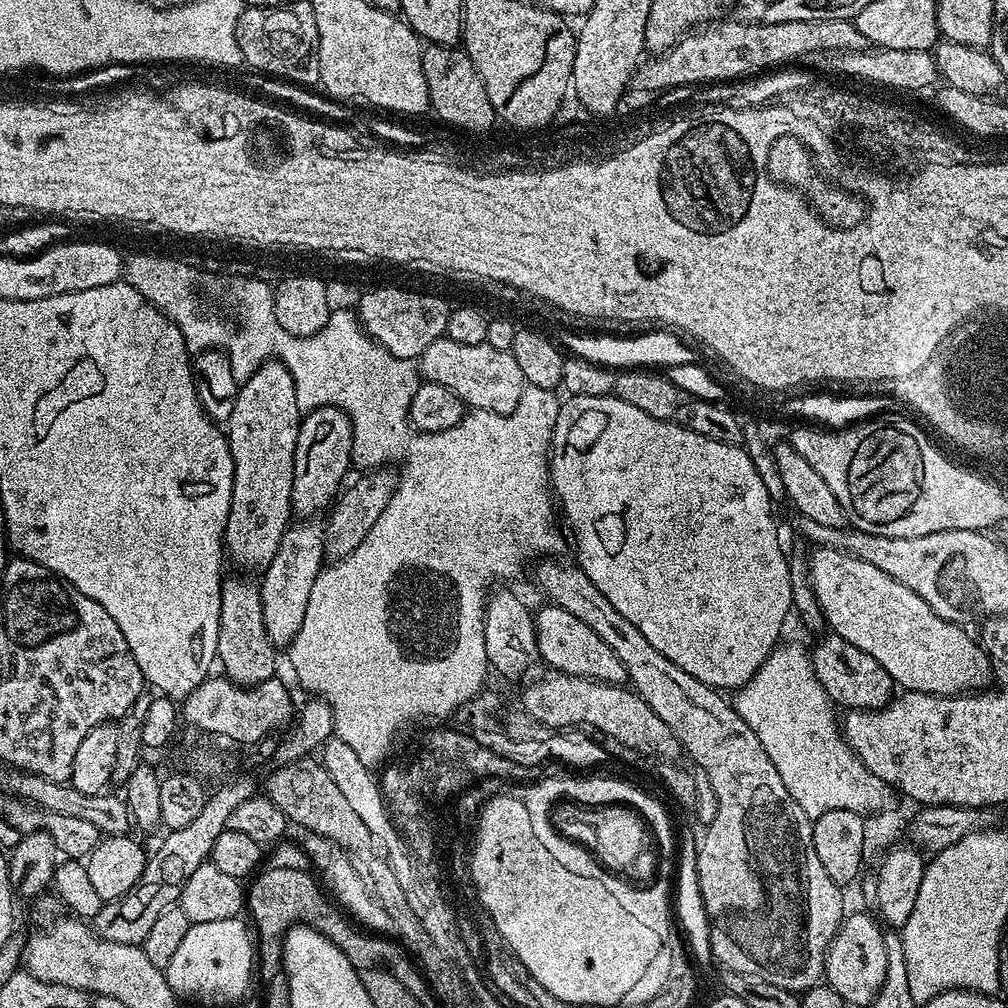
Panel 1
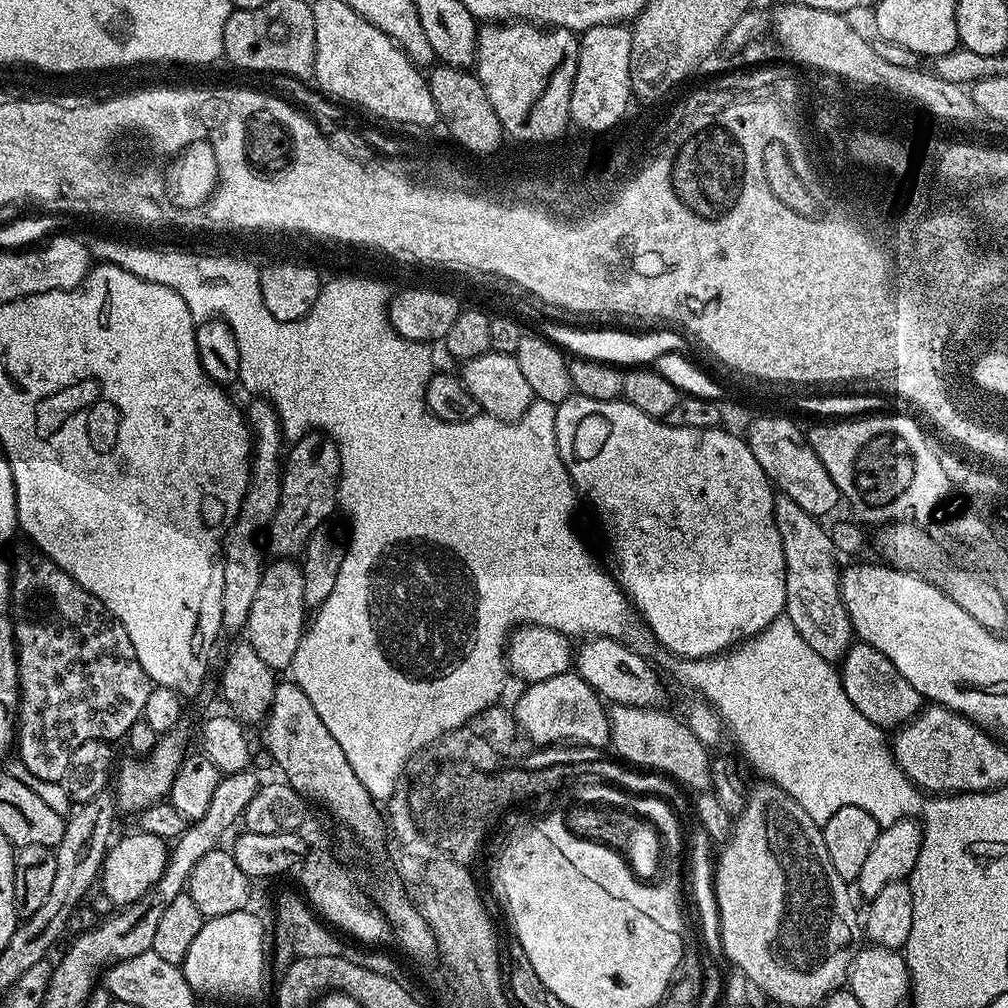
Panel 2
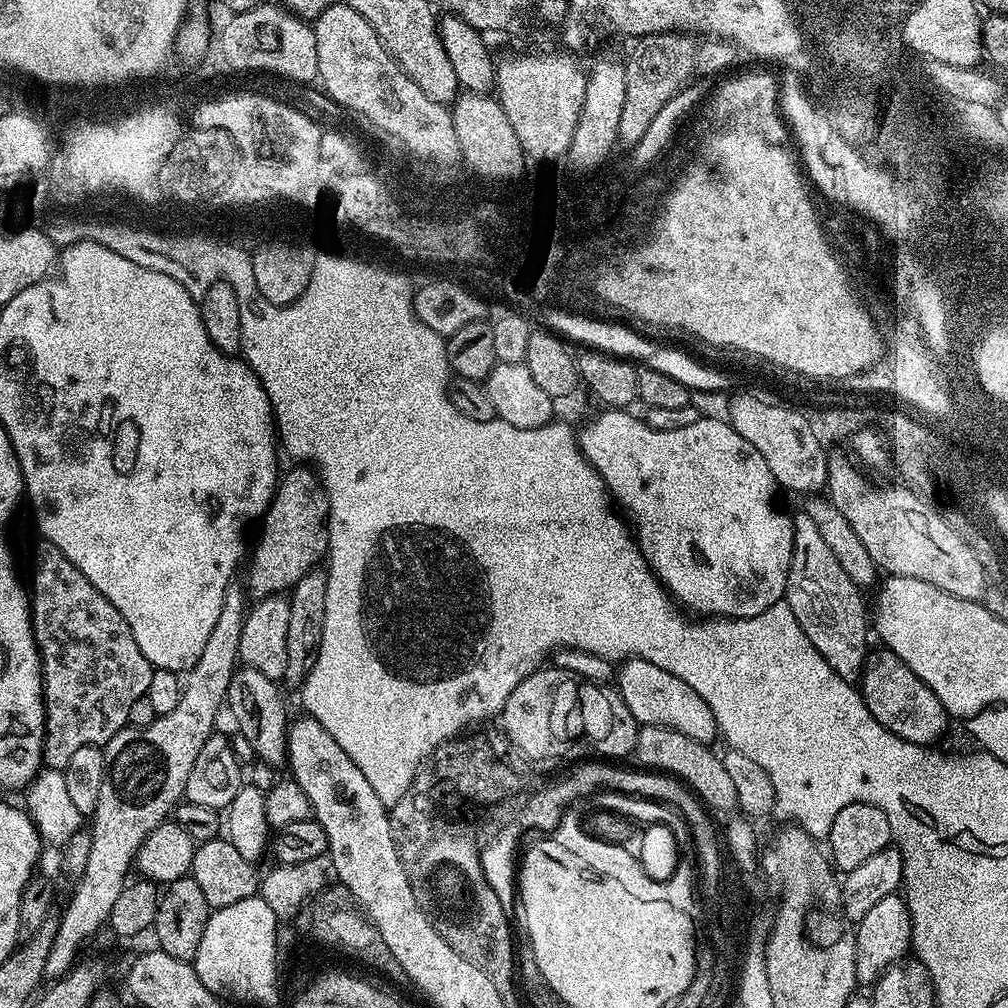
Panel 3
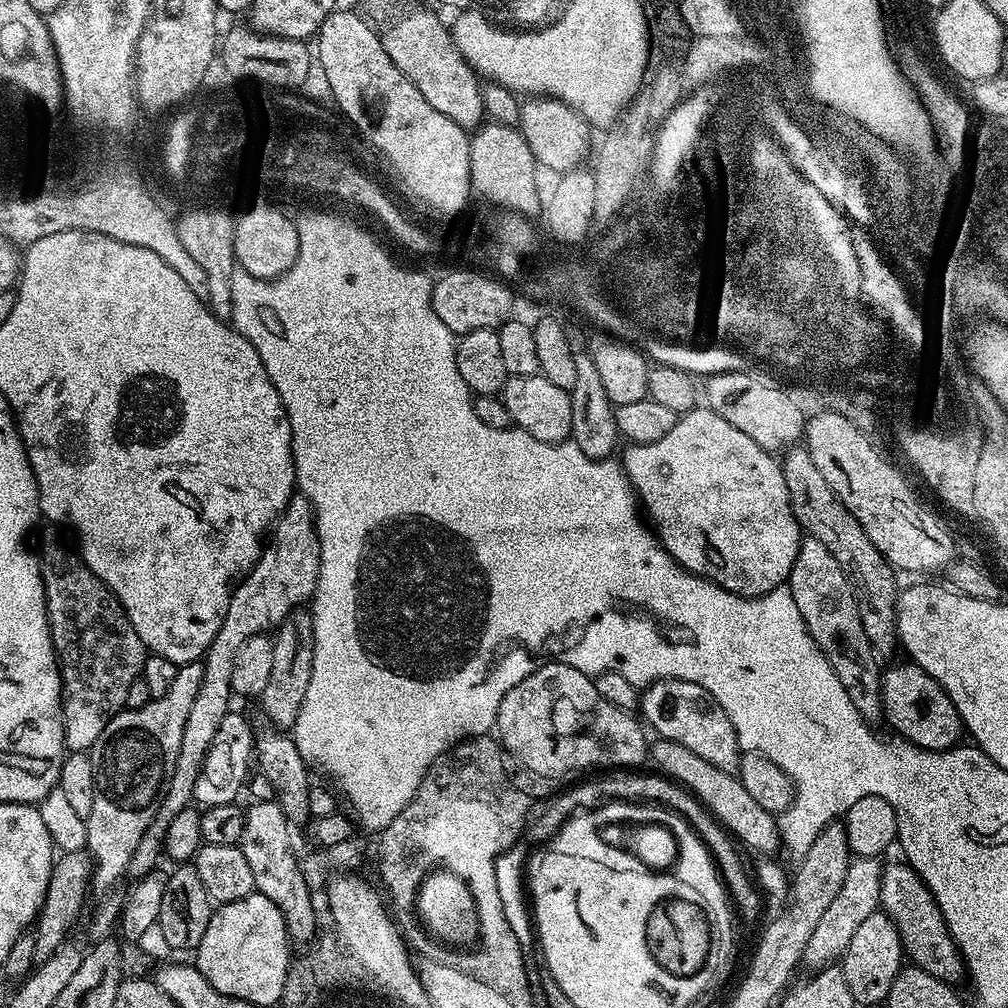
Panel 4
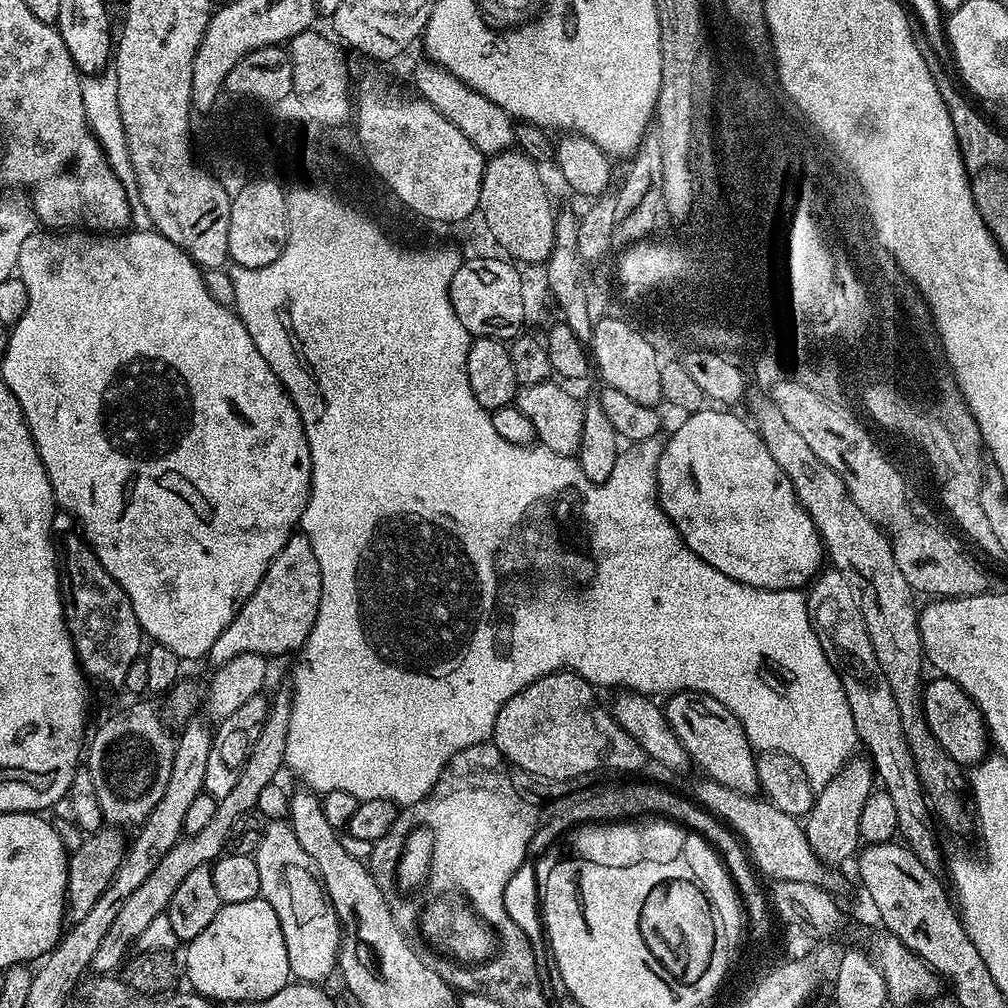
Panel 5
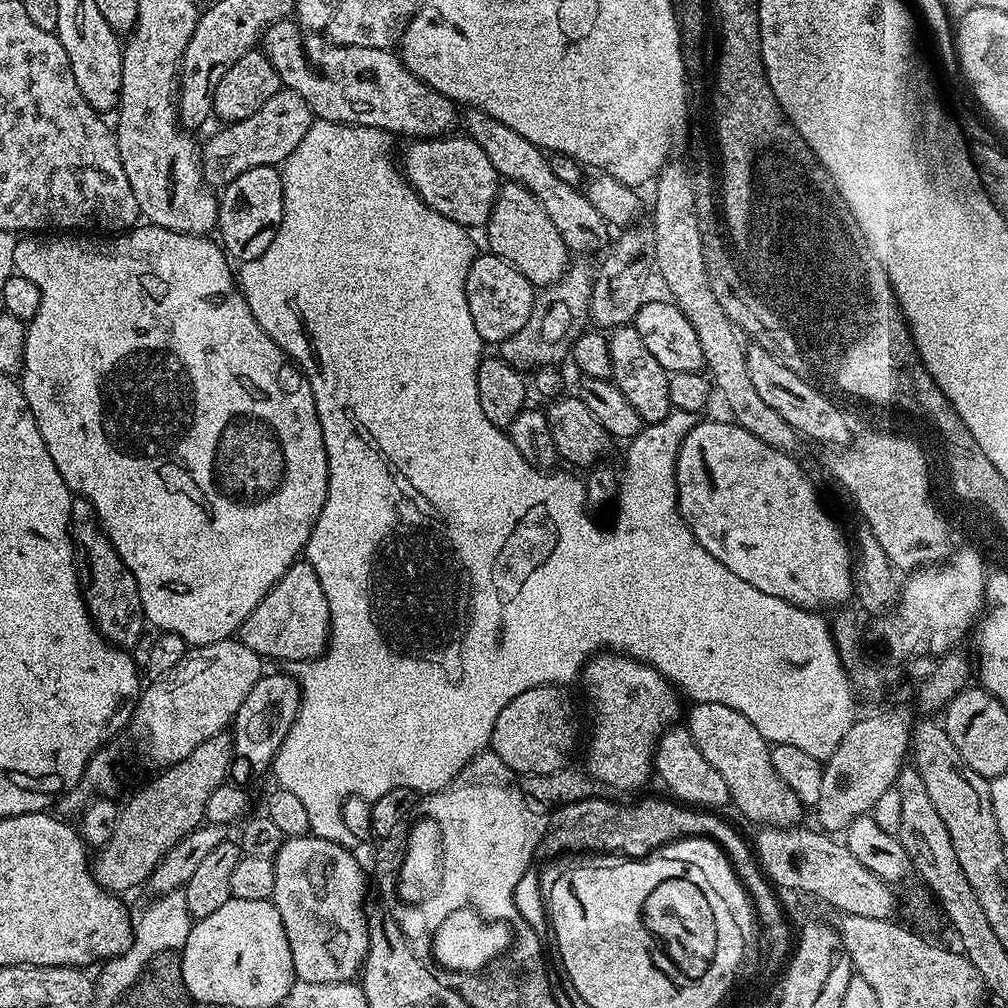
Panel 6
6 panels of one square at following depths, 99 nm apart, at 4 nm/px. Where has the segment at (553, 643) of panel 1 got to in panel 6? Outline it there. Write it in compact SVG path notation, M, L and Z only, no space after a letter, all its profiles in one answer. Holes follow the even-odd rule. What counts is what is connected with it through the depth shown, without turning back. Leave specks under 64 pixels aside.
M718 702L693 703L692 709L687 709L686 727L693 736L698 750L722 774L722 779L728 787L731 807L736 807L748 820L753 820L756 826L765 828L791 828L799 825L802 805L800 799L778 778L778 772L770 762L772 749L767 740L754 730L754 722L738 710L730 706L722 706Z

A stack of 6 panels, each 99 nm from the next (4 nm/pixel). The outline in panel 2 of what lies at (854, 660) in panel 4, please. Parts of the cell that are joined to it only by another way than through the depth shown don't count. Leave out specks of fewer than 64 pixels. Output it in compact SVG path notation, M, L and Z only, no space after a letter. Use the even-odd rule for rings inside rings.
M774 494L774 518L779 528L786 558L786 602L784 612L794 622L798 634L824 660L839 662L854 643L852 623L840 597L840 568L836 566L831 533L817 517L802 510L789 495Z

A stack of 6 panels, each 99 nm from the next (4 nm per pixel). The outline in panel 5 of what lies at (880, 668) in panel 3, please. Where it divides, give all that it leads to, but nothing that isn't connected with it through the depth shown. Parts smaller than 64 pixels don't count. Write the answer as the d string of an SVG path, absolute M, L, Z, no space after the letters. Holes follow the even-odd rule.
M935 678L923 685L922 699L924 701L924 717L942 750L954 758L961 766L975 766L985 759L990 752L990 737L984 726L984 715L978 706L953 680Z

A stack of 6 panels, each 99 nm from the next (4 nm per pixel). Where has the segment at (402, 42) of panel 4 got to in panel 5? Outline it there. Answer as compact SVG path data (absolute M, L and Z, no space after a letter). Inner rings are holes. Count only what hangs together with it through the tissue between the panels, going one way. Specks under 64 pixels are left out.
M423 63L416 68L415 91L419 99L434 106L434 110L438 110L442 118L454 122L454 126L458 126L458 130L462 130L462 134L466 134L466 138L470 138L470 142L474 142L474 146L484 153L485 157L497 156L500 152L509 151L515 145L514 121L506 114L506 110L502 110L502 106L490 102L490 98L478 94L478 90L463 84L439 64Z

